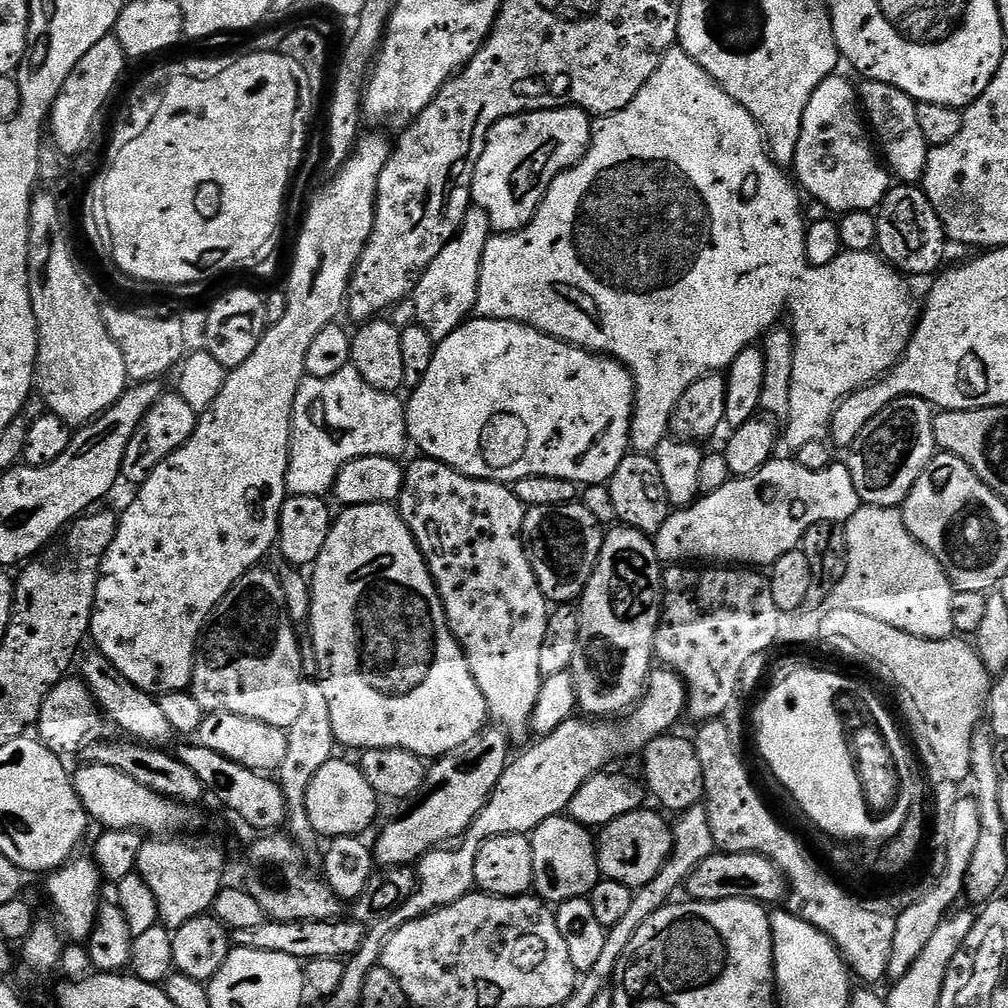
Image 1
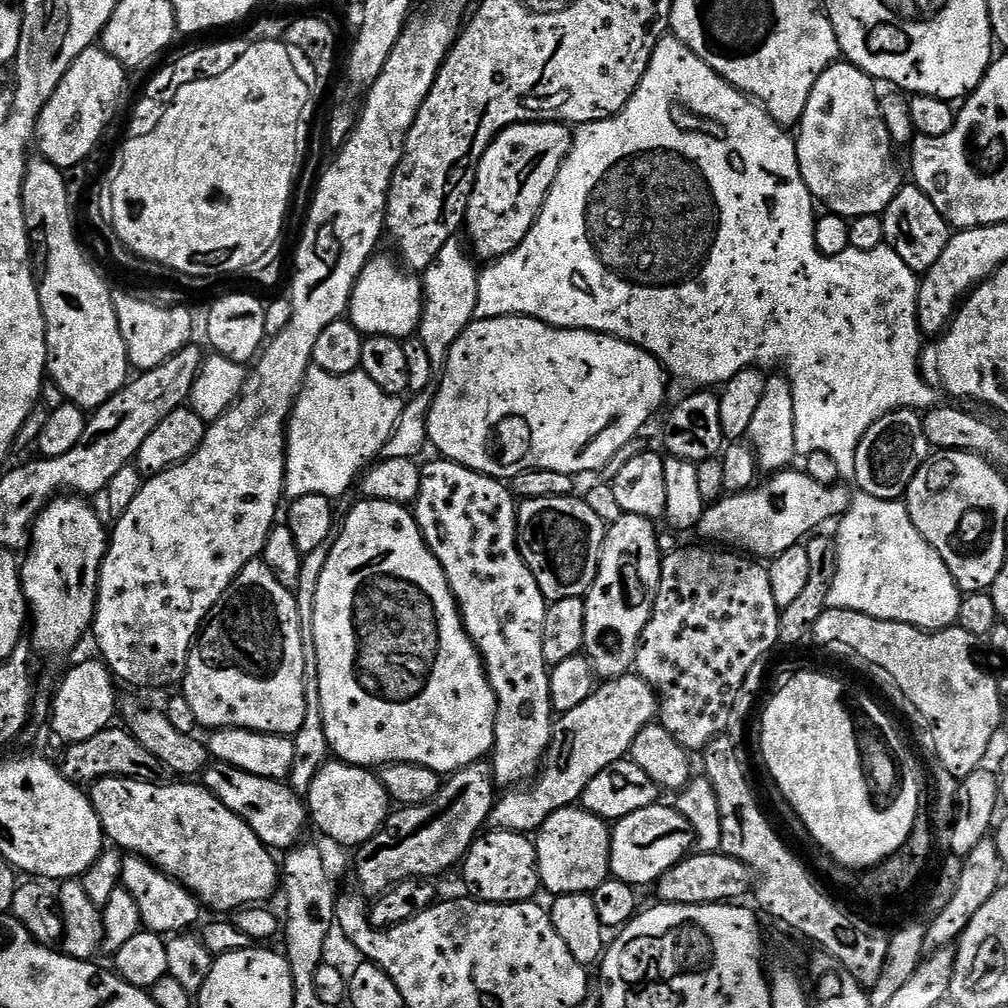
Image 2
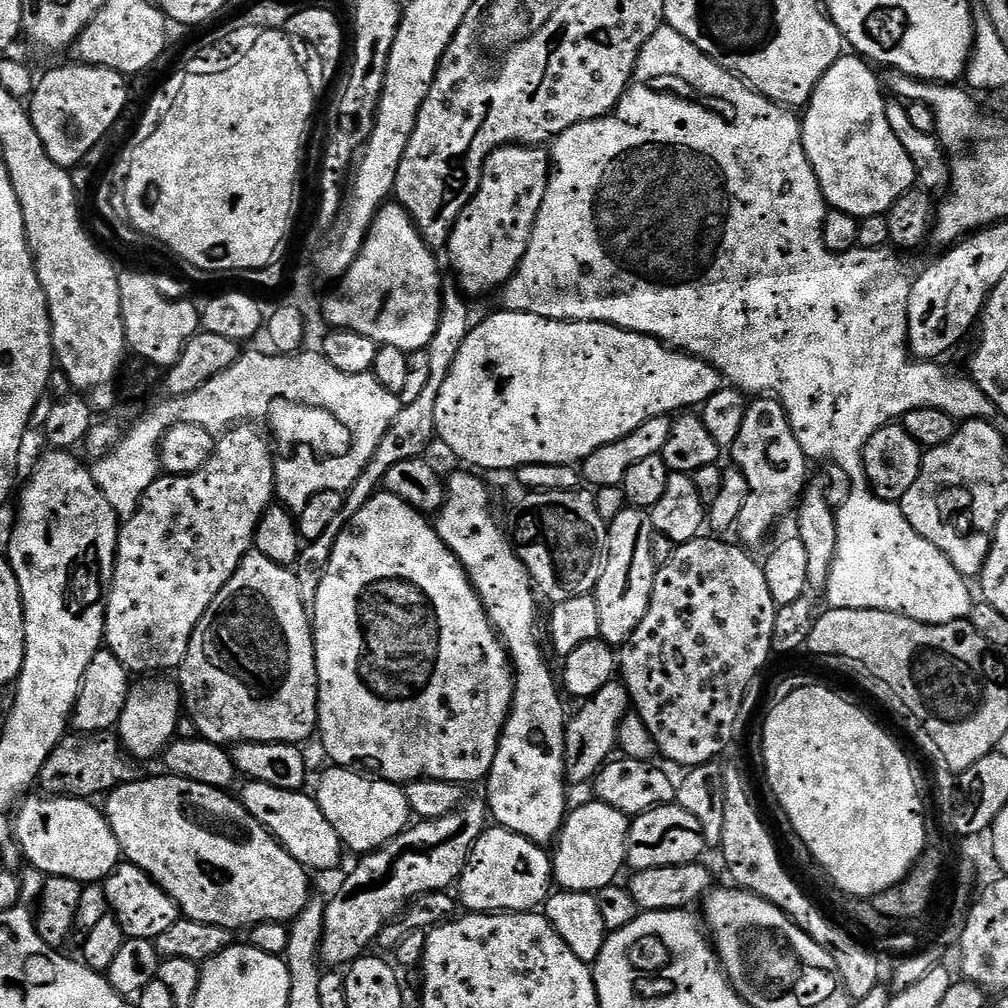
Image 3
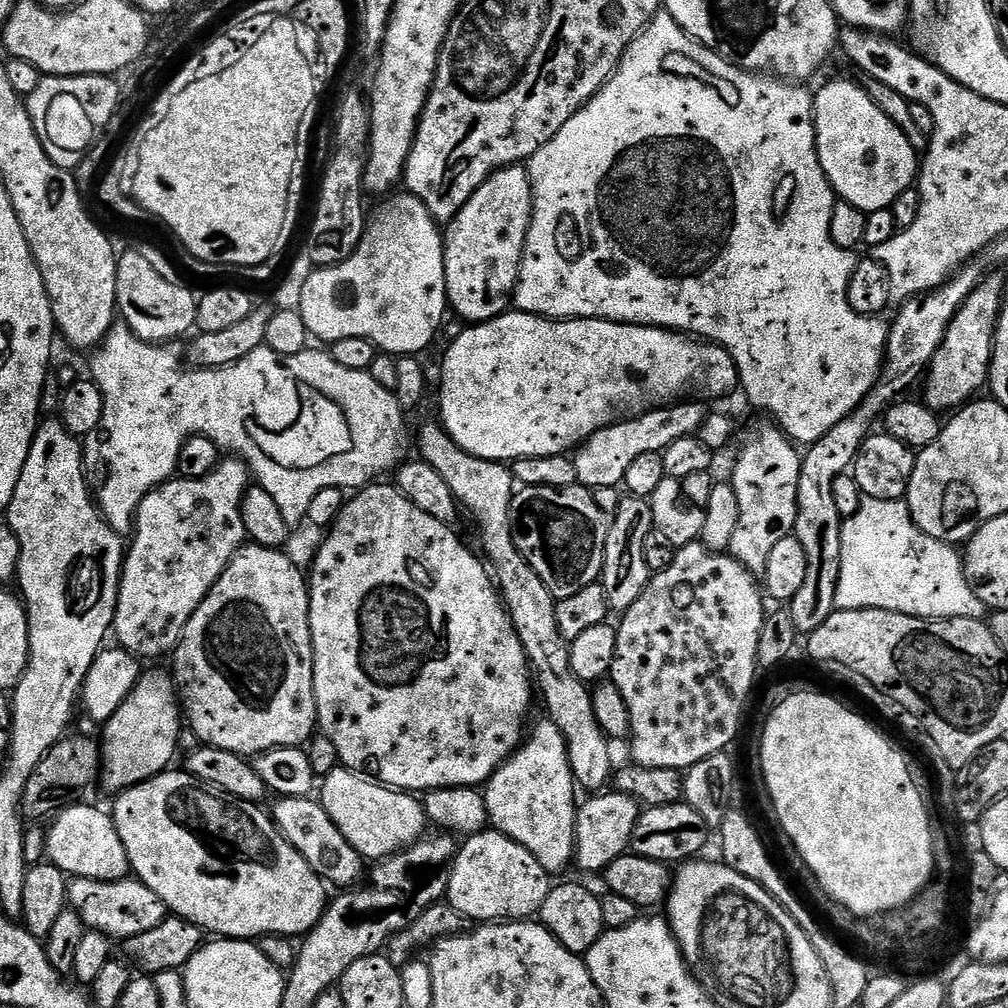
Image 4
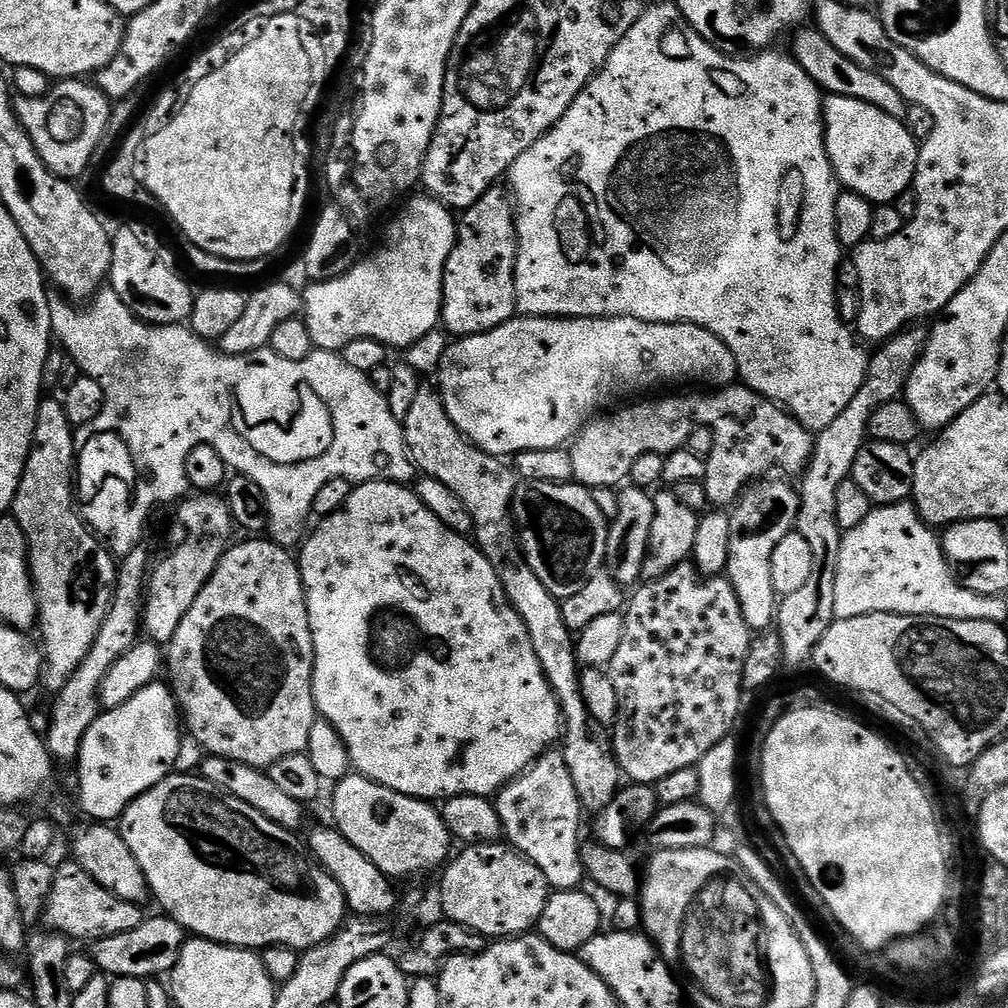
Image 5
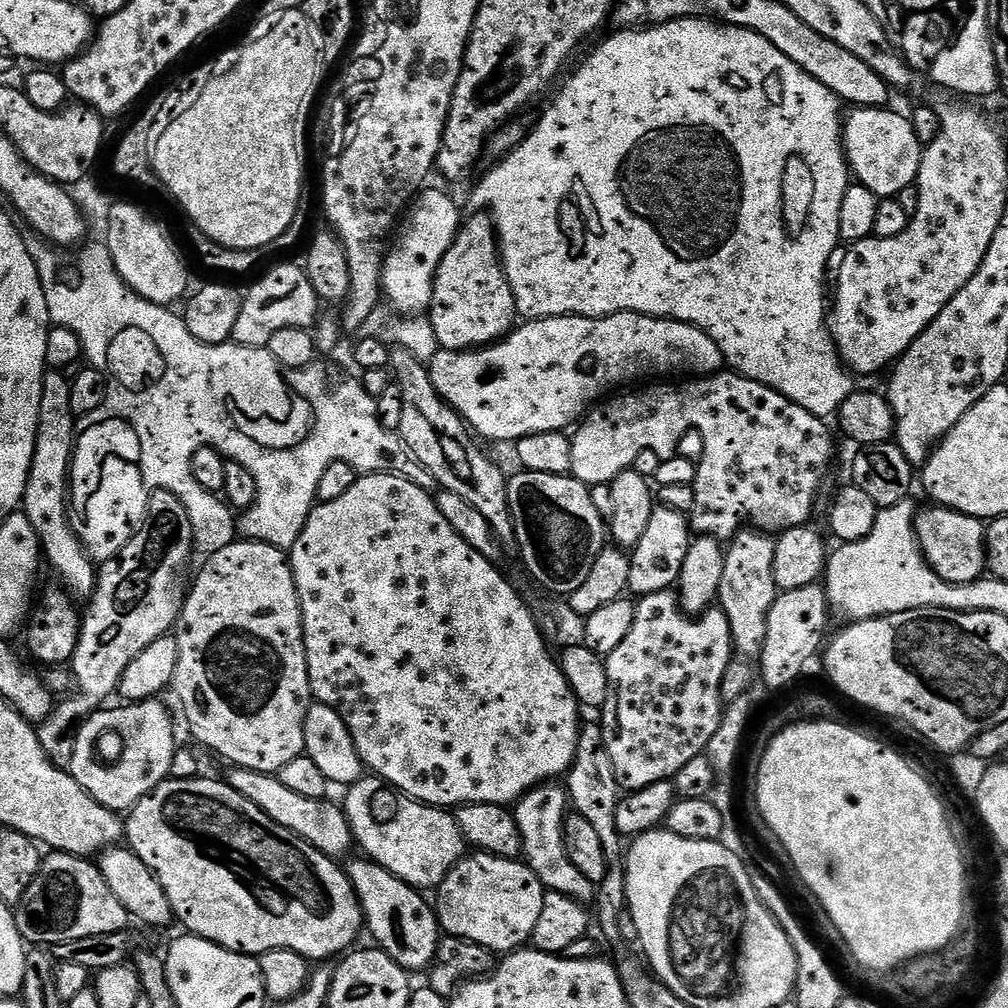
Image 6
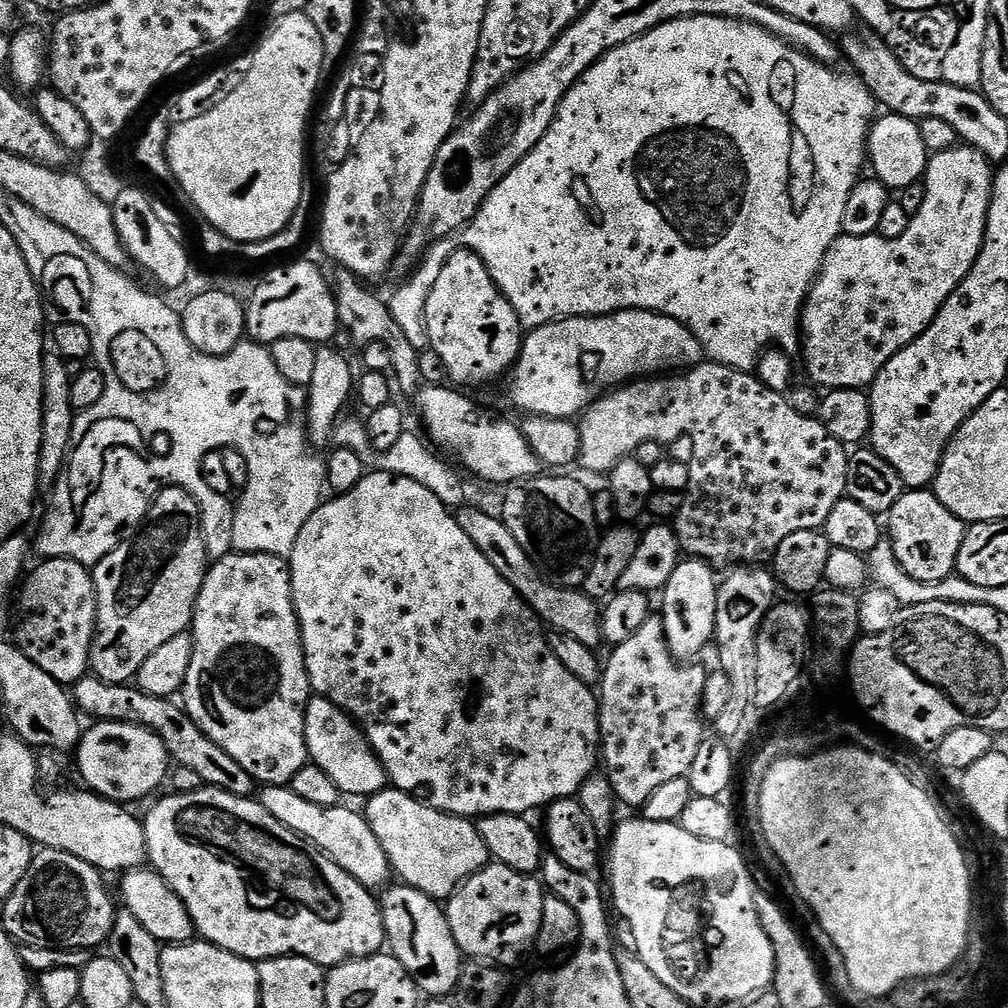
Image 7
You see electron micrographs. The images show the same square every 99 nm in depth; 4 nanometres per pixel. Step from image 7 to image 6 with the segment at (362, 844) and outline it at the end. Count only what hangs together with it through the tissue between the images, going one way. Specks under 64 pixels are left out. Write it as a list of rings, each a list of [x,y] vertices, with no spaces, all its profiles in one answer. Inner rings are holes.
[[[235,766],[227,770],[229,772],[228,776],[226,775],[226,783],[234,790],[238,790],[238,794],[246,798],[246,802],[254,802],[254,806],[258,806],[258,810],[262,810],[271,820],[278,822],[278,826],[286,826],[286,830],[314,846],[324,856],[347,857],[349,855],[347,852],[354,848],[352,831],[344,816],[344,809],[339,803],[331,804],[331,799],[328,798],[322,800],[305,798],[295,790],[282,786],[279,775],[276,774],[255,772],[249,768]]]

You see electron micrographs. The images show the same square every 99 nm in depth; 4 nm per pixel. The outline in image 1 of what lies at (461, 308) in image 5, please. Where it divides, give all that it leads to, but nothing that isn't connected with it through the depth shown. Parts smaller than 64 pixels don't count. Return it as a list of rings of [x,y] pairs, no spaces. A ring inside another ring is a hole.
[[[547,108],[541,112],[519,112],[516,116],[502,118],[488,132],[488,137],[484,143],[482,154],[476,163],[476,169],[472,175],[472,203],[477,208],[486,210],[486,214],[492,223],[492,231],[496,234],[507,234],[509,232],[520,232],[534,218],[534,214],[540,209],[540,204],[544,201],[544,195],[548,193],[548,188],[556,181],[556,177],[567,168],[573,168],[579,160],[588,153],[589,146],[592,145],[592,125],[593,117],[581,108]]]

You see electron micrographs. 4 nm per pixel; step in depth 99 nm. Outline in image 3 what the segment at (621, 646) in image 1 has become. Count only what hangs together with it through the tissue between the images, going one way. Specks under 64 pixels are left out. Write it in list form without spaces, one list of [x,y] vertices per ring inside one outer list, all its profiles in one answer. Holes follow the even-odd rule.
[[[625,506],[622,514],[610,521],[607,529],[604,568],[594,589],[598,602],[598,626],[601,640],[613,646],[623,646],[650,606],[650,594],[658,567],[657,561],[652,561],[652,517],[643,508]]]

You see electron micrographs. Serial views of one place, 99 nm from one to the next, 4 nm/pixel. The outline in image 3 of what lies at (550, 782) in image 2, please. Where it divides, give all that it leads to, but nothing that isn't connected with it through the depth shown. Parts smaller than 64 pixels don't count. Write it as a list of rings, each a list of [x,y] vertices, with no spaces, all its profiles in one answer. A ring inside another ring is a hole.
[[[613,682],[602,686],[602,690],[598,690],[598,694],[583,701],[579,707],[576,717],[573,720],[571,717],[564,729],[566,734],[564,775],[571,783],[573,780],[576,784],[584,784],[587,780],[589,783],[596,773],[604,767],[609,757],[617,751],[616,731],[620,725],[620,719],[630,708],[628,691],[625,690],[623,683]]]

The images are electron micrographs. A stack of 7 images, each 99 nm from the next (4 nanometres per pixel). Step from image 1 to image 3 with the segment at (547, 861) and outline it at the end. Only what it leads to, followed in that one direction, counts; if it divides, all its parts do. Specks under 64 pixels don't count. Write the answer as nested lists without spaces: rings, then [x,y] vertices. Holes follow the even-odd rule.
[[[593,799],[591,803],[573,807],[567,813],[554,844],[552,875],[565,892],[601,892],[617,883],[621,879],[620,871],[626,868],[629,816],[622,814],[622,810],[614,810],[614,806],[606,806],[601,800]]]

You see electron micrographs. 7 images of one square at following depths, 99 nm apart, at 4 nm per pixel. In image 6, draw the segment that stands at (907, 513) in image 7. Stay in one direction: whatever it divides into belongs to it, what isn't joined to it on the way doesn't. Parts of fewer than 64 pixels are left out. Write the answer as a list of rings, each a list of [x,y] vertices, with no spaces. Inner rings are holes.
[[[939,506],[921,507],[916,513],[916,540],[928,565],[948,584],[967,586],[986,572],[986,524],[976,516]]]

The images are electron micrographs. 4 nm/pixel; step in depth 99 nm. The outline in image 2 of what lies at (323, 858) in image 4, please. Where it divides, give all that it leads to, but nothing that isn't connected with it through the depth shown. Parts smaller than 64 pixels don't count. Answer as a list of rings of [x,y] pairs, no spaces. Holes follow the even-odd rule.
[[[219,762],[209,763],[202,773],[203,787],[210,789],[215,796],[254,834],[269,850],[287,850],[296,847],[305,839],[304,827],[309,827],[310,817],[308,805],[302,799],[301,793],[296,792],[283,780],[258,778],[258,774],[250,774],[246,770],[238,770],[229,764]]]

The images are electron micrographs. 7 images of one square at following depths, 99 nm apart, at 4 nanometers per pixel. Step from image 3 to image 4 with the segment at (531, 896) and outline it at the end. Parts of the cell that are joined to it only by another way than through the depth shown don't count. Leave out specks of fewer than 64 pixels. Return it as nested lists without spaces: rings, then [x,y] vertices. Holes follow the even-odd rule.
[[[485,830],[463,841],[452,864],[452,873],[448,879],[446,903],[454,906],[469,922],[524,922],[535,917],[550,887],[550,874],[538,862],[536,853],[526,850],[518,842],[511,840],[505,832]]]

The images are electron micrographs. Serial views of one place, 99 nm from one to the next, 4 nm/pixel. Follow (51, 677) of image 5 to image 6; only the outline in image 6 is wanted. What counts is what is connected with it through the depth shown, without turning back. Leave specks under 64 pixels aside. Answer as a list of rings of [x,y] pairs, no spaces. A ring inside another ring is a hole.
[[[60,370],[45,371],[42,406],[38,406],[38,434],[26,482],[22,511],[40,539],[43,559],[60,575],[59,583],[73,598],[91,597],[96,590],[97,565],[76,539],[70,519],[70,469],[78,417],[70,410],[70,386]]]

